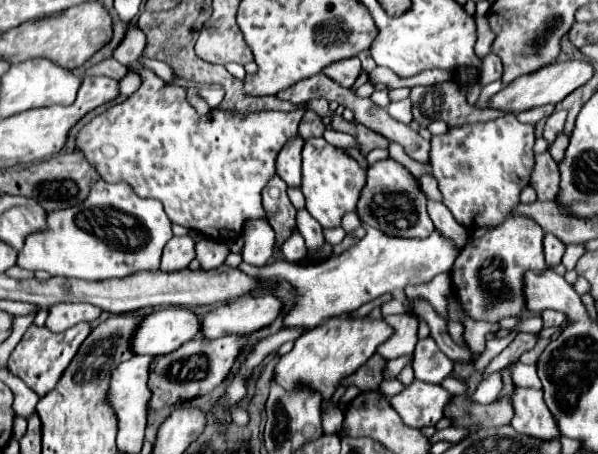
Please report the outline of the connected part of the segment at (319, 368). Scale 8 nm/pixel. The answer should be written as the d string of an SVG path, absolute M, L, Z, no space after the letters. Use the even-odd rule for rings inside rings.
M331 317L317 329L309 329L299 339L295 339L293 349L283 355L275 367L275 379L285 389L293 389L295 383L309 385L311 389L321 391L323 397L335 393L335 385L347 375L355 373L381 343L393 335L393 329L385 319L367 319L367 317Z

